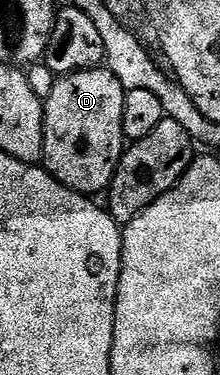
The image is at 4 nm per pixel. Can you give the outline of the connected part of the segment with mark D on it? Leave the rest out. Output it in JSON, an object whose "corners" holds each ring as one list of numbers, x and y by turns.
{"corners":[[104,65,56,79,52,93,44,100,42,112,44,149,41,166,46,168,52,178,63,183,68,189,78,191,87,197,97,196,97,191,105,192,109,188,124,150,122,122,125,97,126,91,120,85,120,81,116,81,116,77]]}

